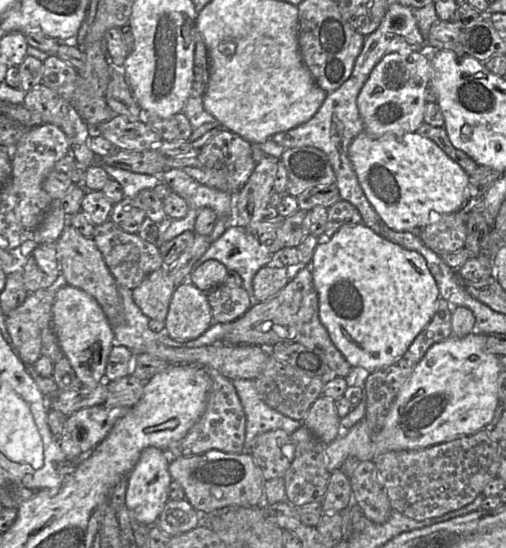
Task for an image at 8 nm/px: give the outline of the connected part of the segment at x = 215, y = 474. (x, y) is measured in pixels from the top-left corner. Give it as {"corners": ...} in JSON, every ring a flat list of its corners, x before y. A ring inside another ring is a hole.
{"corners":[[209,450,196,456,171,458,168,471,172,481,182,486,185,499,202,515,225,507,256,506,265,503,266,480,253,457,246,451,236,454]]}

